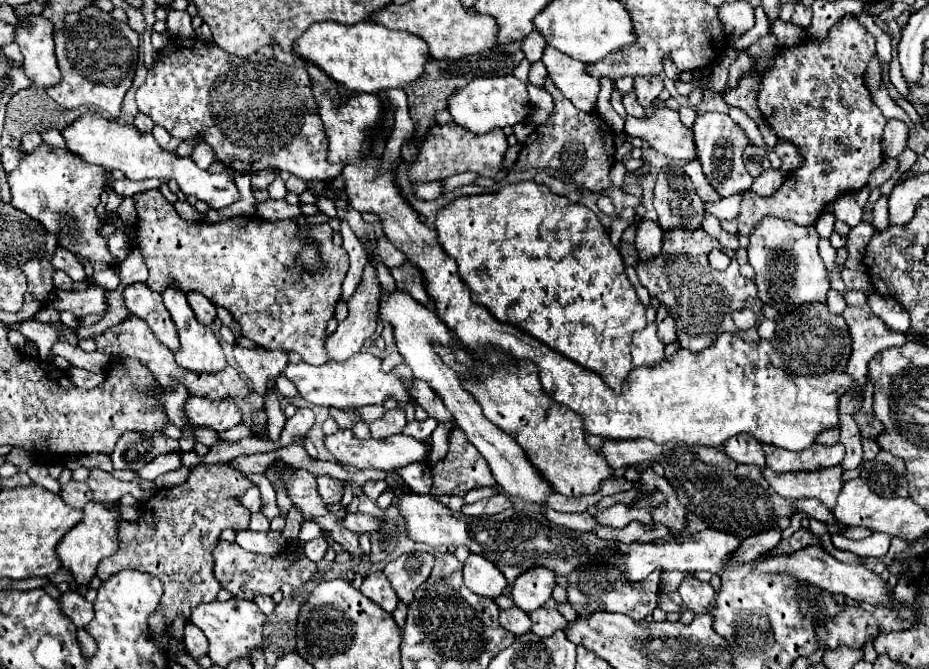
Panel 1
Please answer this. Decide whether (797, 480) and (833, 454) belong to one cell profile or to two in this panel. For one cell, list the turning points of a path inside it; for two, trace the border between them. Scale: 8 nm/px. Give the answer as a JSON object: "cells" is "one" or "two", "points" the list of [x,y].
{"cells":"two","points":[[765,467],[769,467],[772,471],[783,473],[792,471],[808,472],[824,470],[828,467],[833,467],[840,464]]}

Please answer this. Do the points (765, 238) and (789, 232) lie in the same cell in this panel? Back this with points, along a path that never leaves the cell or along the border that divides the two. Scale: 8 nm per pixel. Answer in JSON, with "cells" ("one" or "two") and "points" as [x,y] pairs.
{"cells":"one","points":[[777,238]]}

